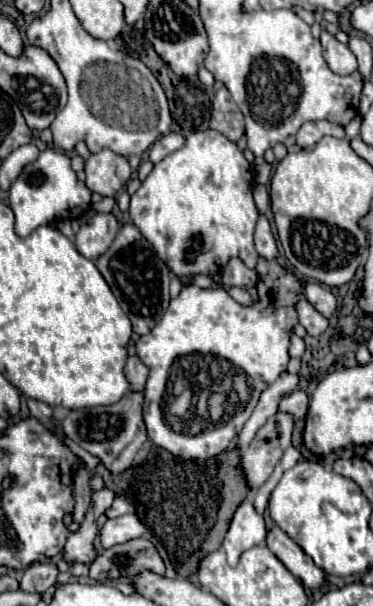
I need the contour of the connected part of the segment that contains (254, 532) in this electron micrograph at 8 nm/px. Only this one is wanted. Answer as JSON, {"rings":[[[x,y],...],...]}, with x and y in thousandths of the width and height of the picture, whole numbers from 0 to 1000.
{"rings":[[[654,823],[643,837],[633,840],[617,873],[601,886],[601,909],[611,916],[611,929],[627,936],[638,929],[638,919],[649,909],[697,899],[713,893],[713,863],[708,853],[681,840],[670,823]]]}

